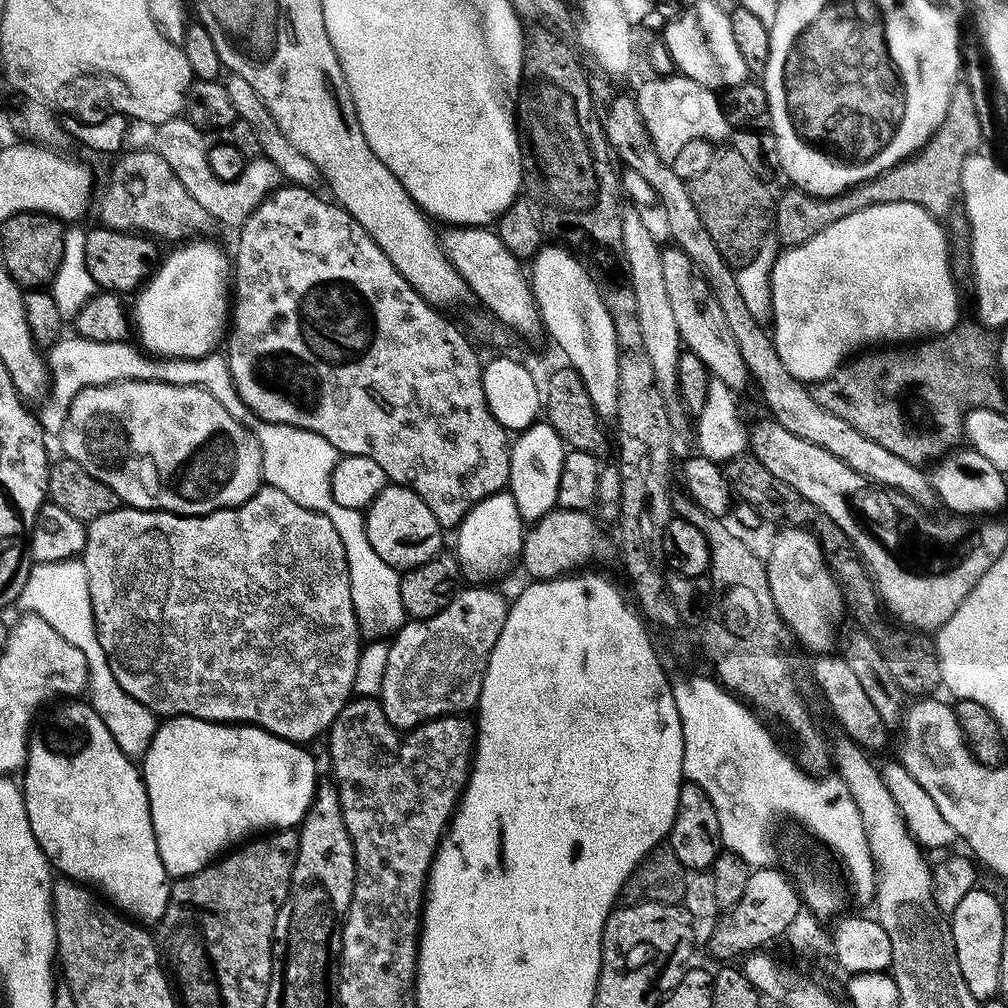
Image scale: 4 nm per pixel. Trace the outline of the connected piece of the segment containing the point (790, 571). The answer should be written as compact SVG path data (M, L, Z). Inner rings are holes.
M784 526L784 529L782 529L781 532L773 538L772 549L769 550L768 556L766 555L766 567L768 569L768 585L770 586L770 592L772 594L772 597L774 598L774 604L778 606L780 617L784 619L787 631L791 633L791 635L793 632L793 634L796 635L798 639L800 639L801 646L804 648L809 648L809 650L812 651L812 654L828 654L831 653L833 649L835 649L832 647L834 647L835 644L837 647L838 644L838 636L836 640L836 623L839 622L840 615L842 615L843 612L846 612L846 601L844 599L844 593L841 591L841 587L836 577L833 575L831 569L828 568L828 563L824 557L824 551L820 548L820 542L816 538L815 531L809 530L804 526L796 526L800 528L788 527L792 526Z

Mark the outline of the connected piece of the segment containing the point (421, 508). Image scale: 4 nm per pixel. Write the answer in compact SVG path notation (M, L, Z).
M391 482L380 491L378 498L374 498L374 502L370 502L364 512L364 529L378 558L382 558L382 562L397 570L422 566L422 562L437 556L442 550L443 544L440 543L445 536L438 518L430 514L430 506L426 506L422 498L418 498L414 490L404 487L403 484Z

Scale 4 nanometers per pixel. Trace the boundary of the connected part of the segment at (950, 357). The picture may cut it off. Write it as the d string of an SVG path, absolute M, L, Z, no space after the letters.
M961 322L940 336L921 339L911 346L865 351L841 364L825 380L815 381L810 391L818 406L850 422L858 434L866 434L866 438L878 442L878 446L886 446L886 450L898 454L898 458L906 458L906 462L923 465L924 460L931 461L955 449L965 439L964 415L968 409L1000 404L1002 380L998 375L997 341L997 337L983 324Z

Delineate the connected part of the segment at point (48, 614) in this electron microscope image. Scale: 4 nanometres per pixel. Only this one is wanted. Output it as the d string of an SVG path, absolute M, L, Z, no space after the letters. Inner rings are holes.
M73 558L58 563L33 565L16 604L18 608L22 608L21 611L44 618L62 638L66 638L66 642L71 642L78 650L82 650L88 663L92 709L99 712L102 722L106 722L106 730L114 734L114 742L118 742L126 755L133 758L143 757L156 733L158 717L149 708L142 706L142 702L121 692L118 682L112 677L106 650L102 650L96 637L96 623L92 617L90 588L83 559Z

